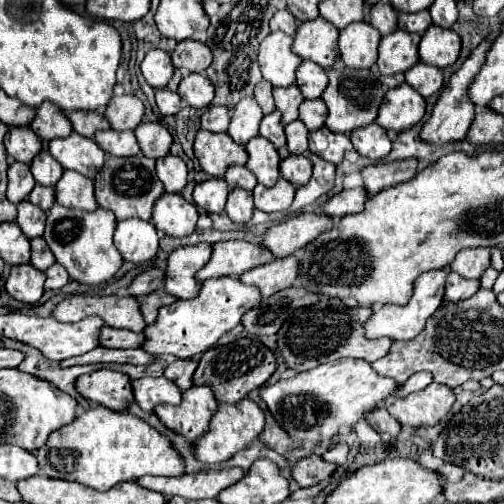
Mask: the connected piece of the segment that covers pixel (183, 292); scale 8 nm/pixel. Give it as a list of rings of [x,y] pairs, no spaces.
[[[198,243],[188,247],[178,247],[168,257],[166,277],[164,277],[164,291],[174,295],[176,299],[192,299],[200,283],[196,281],[196,271],[202,269],[212,255],[212,245]]]

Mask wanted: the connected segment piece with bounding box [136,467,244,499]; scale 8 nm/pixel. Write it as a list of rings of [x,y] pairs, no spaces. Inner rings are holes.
[[[208,469],[192,475],[180,477],[140,477],[136,483],[144,489],[158,491],[164,497],[180,495],[184,499],[208,499],[216,497],[222,489],[240,481],[244,475],[242,469]]]

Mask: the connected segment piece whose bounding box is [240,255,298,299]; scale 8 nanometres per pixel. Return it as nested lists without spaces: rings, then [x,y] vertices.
[[[290,255],[290,257],[274,259],[270,263],[264,263],[246,271],[244,275],[240,275],[240,281],[244,285],[258,287],[262,299],[268,299],[276,291],[292,287],[296,277],[298,277],[298,259]]]

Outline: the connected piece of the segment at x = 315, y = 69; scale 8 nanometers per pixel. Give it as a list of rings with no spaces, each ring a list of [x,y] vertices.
[[[302,61],[296,71],[296,85],[306,99],[318,99],[328,85],[326,71],[314,61]]]

